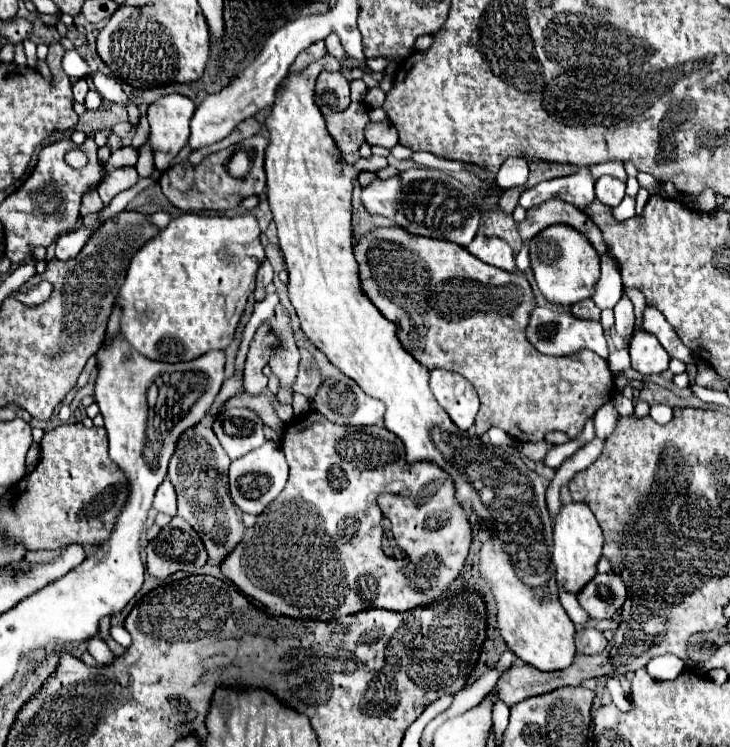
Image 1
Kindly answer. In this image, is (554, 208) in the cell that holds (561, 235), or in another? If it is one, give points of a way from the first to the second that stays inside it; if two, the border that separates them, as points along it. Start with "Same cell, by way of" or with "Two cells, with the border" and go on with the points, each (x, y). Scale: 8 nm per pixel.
Two cells, with the border (528, 243), (543, 229), (548, 229), (551, 225), (569, 225), (570, 228), (582, 233), (600, 256)

